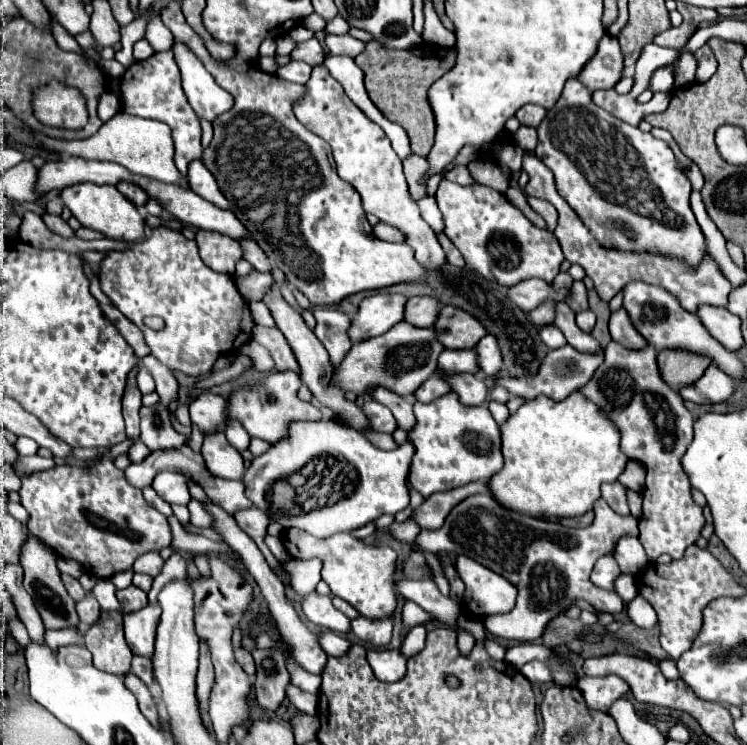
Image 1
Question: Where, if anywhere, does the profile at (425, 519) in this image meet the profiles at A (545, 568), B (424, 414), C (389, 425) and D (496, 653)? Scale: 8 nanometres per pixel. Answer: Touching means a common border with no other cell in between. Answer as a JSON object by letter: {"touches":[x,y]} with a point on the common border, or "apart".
{"A":{"touches":[452,509]},"B":{"touches":[457,486]},"C":"apart","D":"apart"}

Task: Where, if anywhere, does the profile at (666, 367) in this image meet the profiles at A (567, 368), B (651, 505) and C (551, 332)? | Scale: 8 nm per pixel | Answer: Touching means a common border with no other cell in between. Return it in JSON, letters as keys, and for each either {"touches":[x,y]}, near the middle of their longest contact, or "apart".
{"A":"apart","B":{"touches":[662,375]},"C":"apart"}

